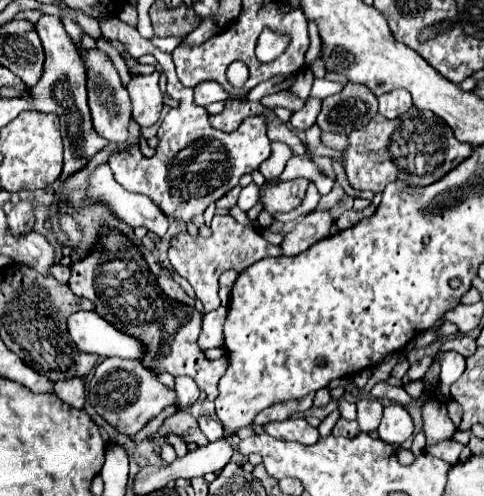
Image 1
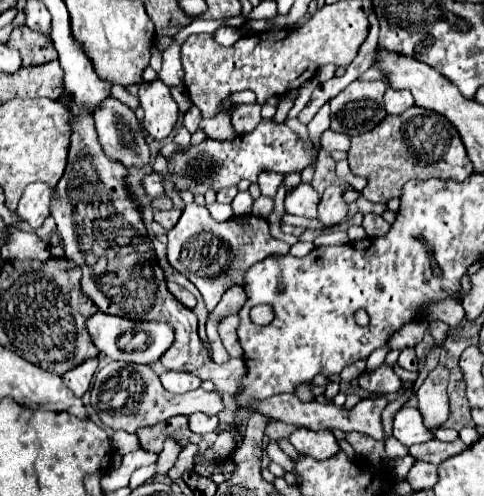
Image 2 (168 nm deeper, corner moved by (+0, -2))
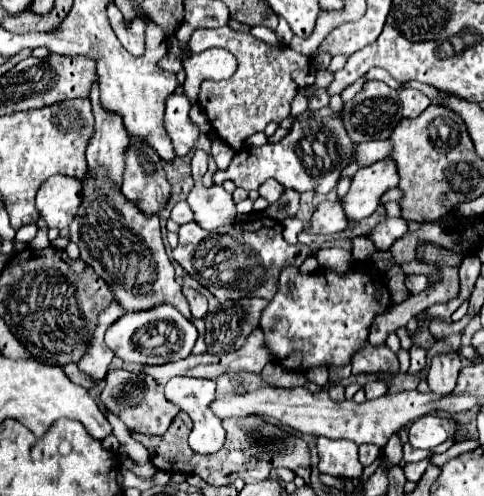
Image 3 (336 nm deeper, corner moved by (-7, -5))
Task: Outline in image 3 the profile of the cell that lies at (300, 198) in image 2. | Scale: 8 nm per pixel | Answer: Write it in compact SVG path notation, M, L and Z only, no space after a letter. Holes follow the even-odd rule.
M323 202L311 216L311 222L319 234L337 234L349 228L349 218L339 202Z

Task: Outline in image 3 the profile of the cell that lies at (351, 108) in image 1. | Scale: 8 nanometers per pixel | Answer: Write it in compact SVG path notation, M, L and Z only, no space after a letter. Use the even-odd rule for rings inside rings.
M367 80L363 90L355 98L345 102L345 108L343 108L343 122L347 126L349 136L355 142L389 138L389 134L395 130L395 126L401 122L401 118L403 118L403 114L401 114L399 92L389 88L387 84L383 84L379 80Z

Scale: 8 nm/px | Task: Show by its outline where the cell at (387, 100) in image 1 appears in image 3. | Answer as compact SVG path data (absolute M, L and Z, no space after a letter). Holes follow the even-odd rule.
M405 88L399 92L401 96L401 104L403 104L403 116L405 118L417 118L429 104L431 100L421 94L419 90L413 90L413 88Z

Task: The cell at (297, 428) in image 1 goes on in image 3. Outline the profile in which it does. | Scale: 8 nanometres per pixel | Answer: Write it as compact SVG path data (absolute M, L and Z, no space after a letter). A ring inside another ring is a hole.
M317 438L319 450L319 470L339 478L361 478L363 466L359 462L359 446L347 440L329 440Z

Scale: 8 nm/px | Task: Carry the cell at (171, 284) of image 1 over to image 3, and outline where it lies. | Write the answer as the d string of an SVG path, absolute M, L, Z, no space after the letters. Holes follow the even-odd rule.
M183 286L183 294L187 296L187 302L191 306L191 314L195 318L203 318L207 314L207 298L189 286Z

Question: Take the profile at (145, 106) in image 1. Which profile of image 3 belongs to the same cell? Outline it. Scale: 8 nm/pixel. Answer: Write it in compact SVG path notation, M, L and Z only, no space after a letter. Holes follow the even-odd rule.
M171 94L167 98L167 110L165 110L165 130L175 146L177 156L185 156L195 148L195 142L199 138L199 128L189 118L191 102L185 98L185 94Z

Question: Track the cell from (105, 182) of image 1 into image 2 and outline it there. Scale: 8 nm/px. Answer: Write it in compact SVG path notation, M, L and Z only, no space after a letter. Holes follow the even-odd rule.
M174 207L174 209L170 209L170 211L156 211L156 213L154 213L154 221L160 223L166 231L170 231L170 229L178 223L180 215L182 215L182 211L180 211L178 207Z

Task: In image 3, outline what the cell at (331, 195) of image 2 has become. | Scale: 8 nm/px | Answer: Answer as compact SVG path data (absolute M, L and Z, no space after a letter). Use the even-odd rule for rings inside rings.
M379 160L371 166L359 168L351 182L351 190L343 200L345 214L351 222L371 216L381 204L381 196L399 184L399 174L393 160Z

